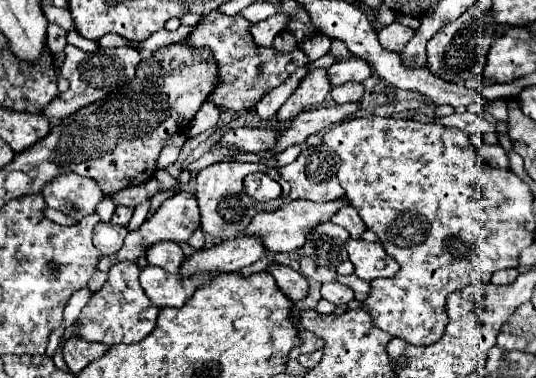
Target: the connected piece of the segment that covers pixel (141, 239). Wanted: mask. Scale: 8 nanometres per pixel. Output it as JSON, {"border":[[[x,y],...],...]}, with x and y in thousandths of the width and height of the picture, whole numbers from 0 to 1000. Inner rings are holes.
{"border":[[[328,508],[321,524],[310,524],[302,534],[302,545],[254,608],[254,614],[239,614],[235,635],[231,635],[231,651],[209,672],[209,677],[190,677],[187,693],[183,693],[183,714],[190,720],[201,720],[216,693],[228,693],[228,688],[243,688],[243,693],[257,693],[257,683],[272,677],[276,656],[291,640],[302,640],[302,635],[321,635],[321,640],[347,640],[358,614],[373,598],[373,556],[369,556],[369,534],[358,513],[351,508]]]}

